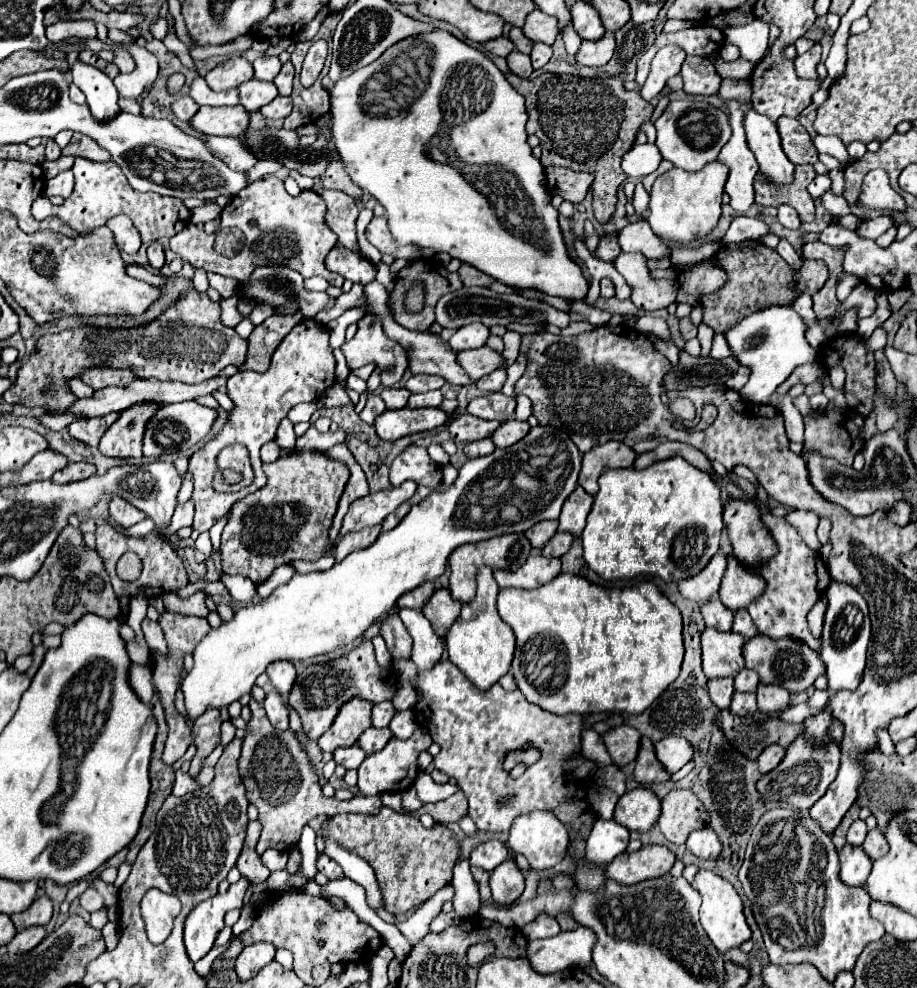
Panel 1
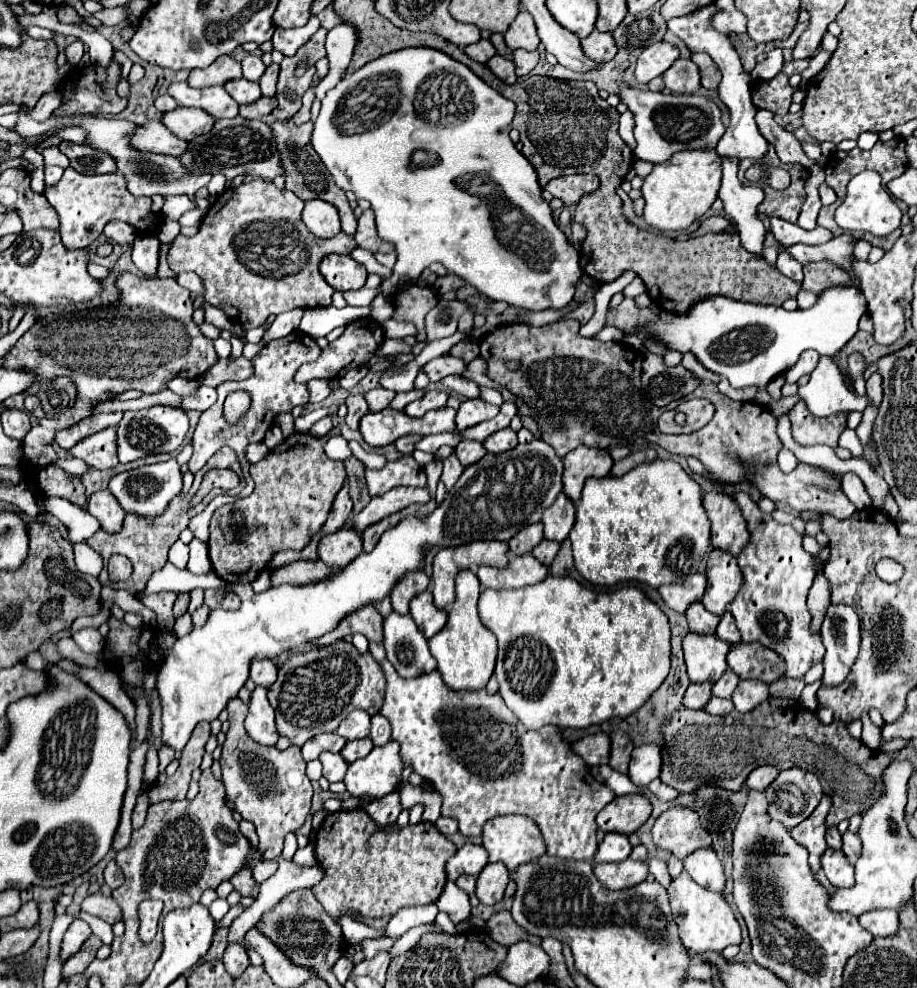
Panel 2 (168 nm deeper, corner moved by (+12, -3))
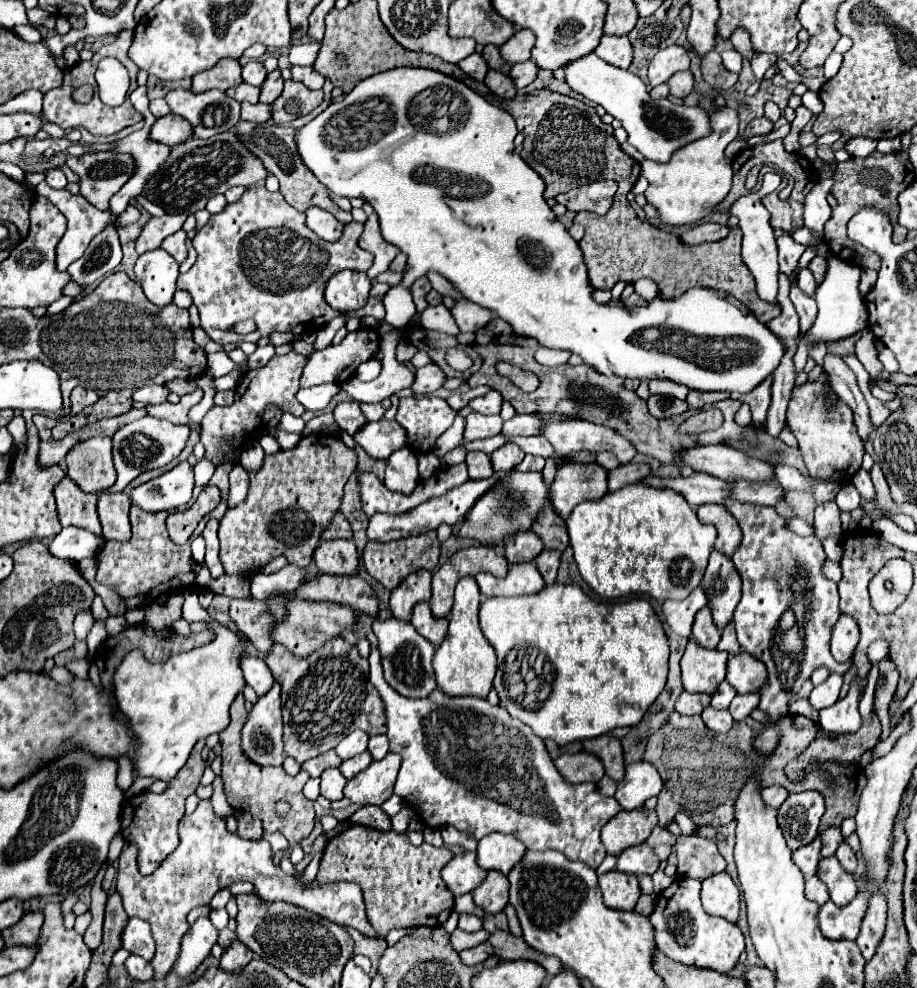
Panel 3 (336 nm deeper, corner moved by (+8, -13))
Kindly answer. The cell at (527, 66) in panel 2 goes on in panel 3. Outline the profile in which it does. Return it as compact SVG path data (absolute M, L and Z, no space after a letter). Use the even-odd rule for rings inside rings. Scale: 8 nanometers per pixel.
M528 59L528 61L524 61L524 63L512 65L512 69L510 69L508 75L512 77L516 89L522 89L522 87L530 85L530 83L536 79L536 73L538 73L538 67L534 65L534 61Z

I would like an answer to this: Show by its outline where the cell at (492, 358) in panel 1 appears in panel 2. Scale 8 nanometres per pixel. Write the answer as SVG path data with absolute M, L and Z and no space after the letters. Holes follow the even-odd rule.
M436 357L436 359L432 359L430 363L424 365L424 371L428 373L430 381L436 383L436 381L440 381L446 375L464 373L466 367L468 367L466 361L460 359L460 357Z

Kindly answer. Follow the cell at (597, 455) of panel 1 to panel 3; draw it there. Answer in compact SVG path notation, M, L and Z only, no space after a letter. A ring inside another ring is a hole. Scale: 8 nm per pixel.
M568 461L556 473L550 487L550 501L556 513L566 519L582 501L596 501L608 493L608 471L598 463Z

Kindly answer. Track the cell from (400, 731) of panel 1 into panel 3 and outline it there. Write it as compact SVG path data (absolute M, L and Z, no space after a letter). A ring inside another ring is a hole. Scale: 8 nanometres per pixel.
M386 735L370 737L366 751L368 751L374 759L382 759L382 757L388 753L388 737L386 737Z

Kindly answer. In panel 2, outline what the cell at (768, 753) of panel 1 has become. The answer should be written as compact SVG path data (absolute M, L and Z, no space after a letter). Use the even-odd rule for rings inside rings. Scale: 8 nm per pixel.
M760 765L760 767L756 767L756 769L748 775L746 785L748 785L750 789L764 791L764 789L776 779L776 775L778 775L778 769L776 769L774 765Z

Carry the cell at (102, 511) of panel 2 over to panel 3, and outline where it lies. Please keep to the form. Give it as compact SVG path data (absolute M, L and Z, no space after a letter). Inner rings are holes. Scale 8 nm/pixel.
M102 493L98 497L98 517L102 523L104 539L128 541L130 539L130 497L128 493Z

